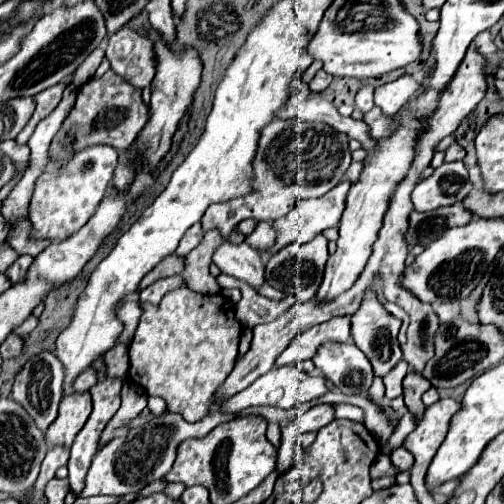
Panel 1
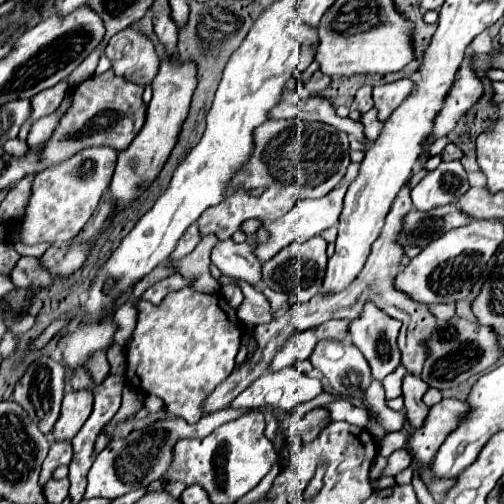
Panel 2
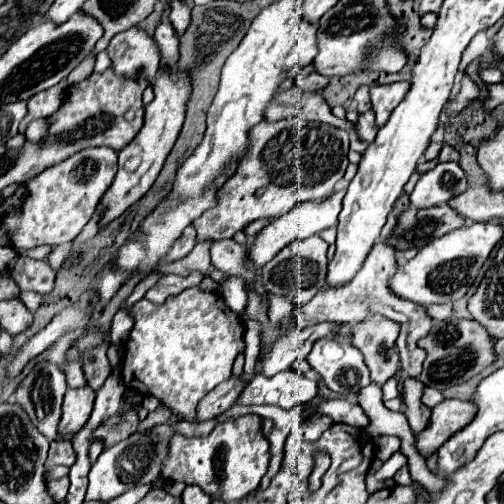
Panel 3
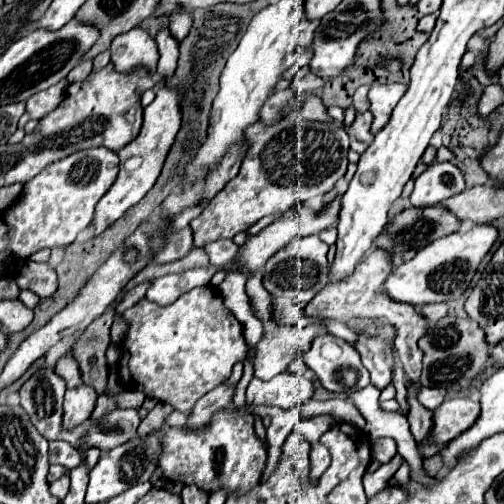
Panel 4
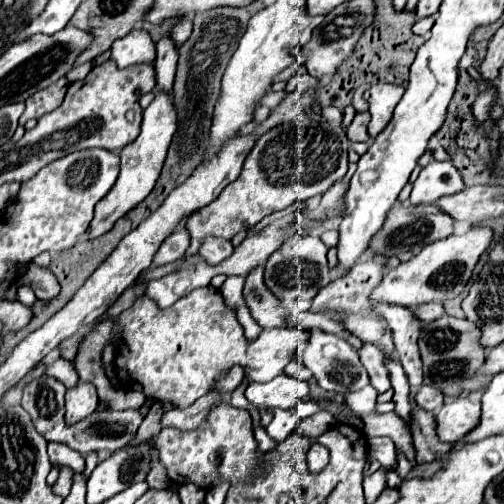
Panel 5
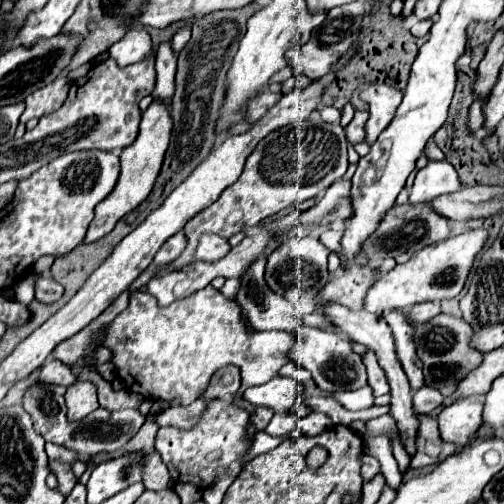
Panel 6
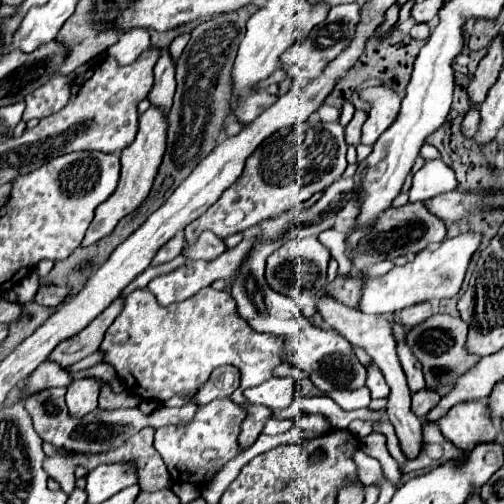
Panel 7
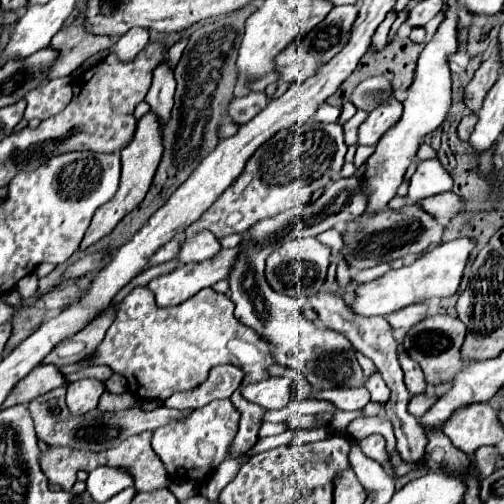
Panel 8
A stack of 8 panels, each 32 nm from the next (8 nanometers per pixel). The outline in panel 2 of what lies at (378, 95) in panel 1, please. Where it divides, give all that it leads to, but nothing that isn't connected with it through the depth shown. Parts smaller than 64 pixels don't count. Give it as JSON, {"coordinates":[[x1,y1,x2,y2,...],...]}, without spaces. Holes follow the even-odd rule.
{"coordinates":[[400,78,396,82,376,86,372,92,372,98,374,98,374,106,380,112,380,120,386,120,410,95,413,88,414,80,412,78]]}

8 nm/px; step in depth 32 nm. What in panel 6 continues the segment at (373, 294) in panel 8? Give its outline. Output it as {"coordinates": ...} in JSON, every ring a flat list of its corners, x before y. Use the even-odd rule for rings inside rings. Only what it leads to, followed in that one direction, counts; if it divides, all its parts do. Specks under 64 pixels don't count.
{"coordinates":[[478,228,478,230,468,230,460,236,450,236,444,242,436,242,436,244,422,248,414,258,410,258,404,264,398,264,394,270,382,274,376,280,376,284,368,290,364,308,368,312,382,312,382,310,392,310,392,308,404,310,414,304,458,296,486,240,488,240,488,232]]}

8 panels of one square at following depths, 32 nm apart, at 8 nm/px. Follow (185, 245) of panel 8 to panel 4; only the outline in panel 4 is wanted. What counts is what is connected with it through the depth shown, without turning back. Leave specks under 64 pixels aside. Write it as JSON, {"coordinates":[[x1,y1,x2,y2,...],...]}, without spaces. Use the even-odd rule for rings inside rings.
{"coordinates":[[214,240,206,244,206,252,210,256,210,264,216,268,226,268,230,262,236,264,236,252,240,246,236,246,232,240]]}

